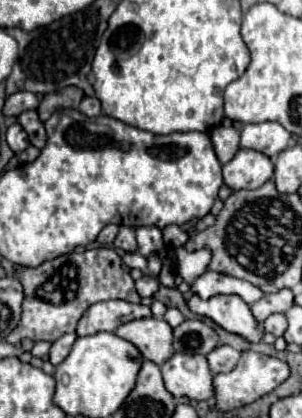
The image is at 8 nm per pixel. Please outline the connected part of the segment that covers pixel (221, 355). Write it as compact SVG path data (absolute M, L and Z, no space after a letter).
M219 345L207 355L207 361L209 361L211 371L217 375L217 373L231 371L237 365L239 357L241 357L241 353L237 349L233 349L229 345Z

